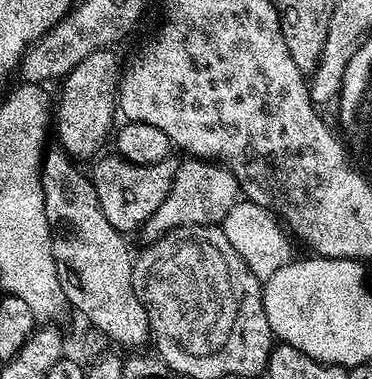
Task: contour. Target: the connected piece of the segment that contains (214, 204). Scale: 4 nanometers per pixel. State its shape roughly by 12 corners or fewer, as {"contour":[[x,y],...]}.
{"contour":[[189,157],[144,221],[160,238],[179,226],[220,226],[241,201],[227,166]]}

